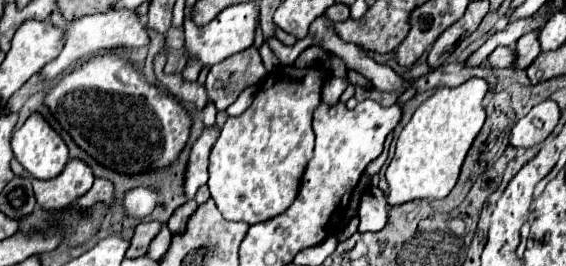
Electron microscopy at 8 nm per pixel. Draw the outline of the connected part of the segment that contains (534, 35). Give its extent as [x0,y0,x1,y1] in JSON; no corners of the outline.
[516,30,540,68]

